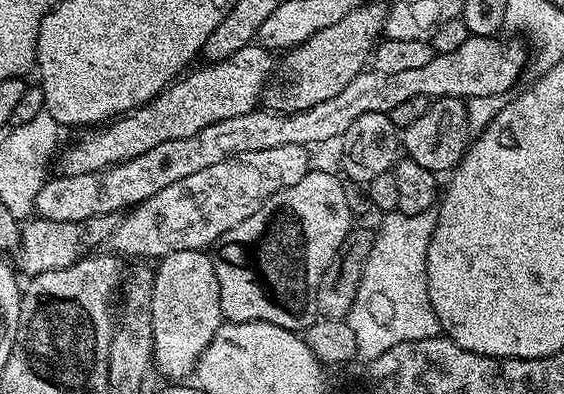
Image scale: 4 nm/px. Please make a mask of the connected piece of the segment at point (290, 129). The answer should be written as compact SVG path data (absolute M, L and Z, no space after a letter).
M469 36L458 51L435 54L430 63L425 63L423 67L407 71L397 71L394 75L382 75L375 71L365 71L359 73L334 99L325 99L322 103L314 103L306 111L297 113L278 113L267 107L257 107L250 110L246 115L234 115L234 119L222 119L222 123L210 123L210 127L202 127L198 135L190 135L186 139L170 139L170 143L158 143L158 147L150 147L143 155L138 155L129 161L123 161L117 165L106 167L102 171L90 171L90 175L70 175L62 177L59 175L49 176L44 182L42 191L38 191L36 200L35 216L42 219L50 219L58 223L74 223L82 219L90 219L90 215L106 215L107 213L123 214L134 205L140 205L150 195L158 195L158 191L170 187L170 183L178 183L178 179L187 179L190 175L195 175L198 171L203 171L205 167L212 166L213 163L222 163L222 159L230 159L234 155L242 155L246 151L267 151L270 147L286 147L287 145L303 145L313 147L320 145L323 141L332 141L343 138L344 132L354 123L354 119L359 119L361 115L367 113L389 113L398 107L398 103L405 99L415 97L426 97L435 99L438 97L459 97L467 99L469 97L498 97L507 94L507 89L517 88L516 80L524 73L524 64L527 66L530 61L530 49L523 40L503 41L503 36L495 37L473 37Z

